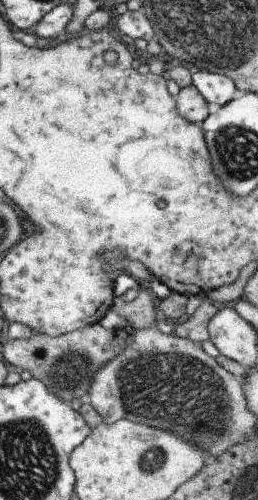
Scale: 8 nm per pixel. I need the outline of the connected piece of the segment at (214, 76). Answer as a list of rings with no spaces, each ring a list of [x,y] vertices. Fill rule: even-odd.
[[[199,70],[190,75],[190,85],[195,87],[206,103],[225,105],[237,95],[234,83],[223,73]]]

